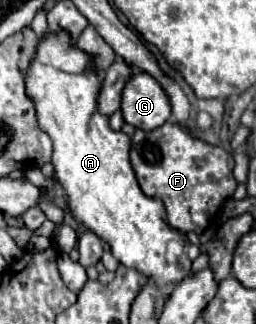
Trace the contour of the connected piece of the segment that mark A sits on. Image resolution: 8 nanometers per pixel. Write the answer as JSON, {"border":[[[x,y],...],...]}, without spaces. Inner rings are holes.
{"border":[[[67,33],[47,35],[39,41],[39,49],[35,59],[31,61],[29,73],[27,73],[27,95],[33,99],[37,109],[37,121],[39,127],[51,137],[53,141],[53,159],[55,165],[55,177],[61,183],[61,187],[67,193],[67,205],[73,215],[73,219],[81,225],[85,225],[91,233],[95,233],[101,241],[105,241],[111,247],[113,257],[117,257],[119,263],[123,263],[129,269],[135,269],[143,273],[149,281],[163,287],[169,283],[179,283],[187,273],[191,271],[191,263],[199,257],[199,247],[189,243],[185,233],[179,233],[177,229],[171,229],[167,223],[165,207],[159,199],[147,197],[133,177],[133,169],[129,163],[129,143],[131,139],[121,133],[113,131],[109,127],[109,119],[97,111],[97,93],[99,93],[99,77],[89,65],[89,57],[79,51],[75,45],[69,45]],[[169,241],[179,241],[183,245],[183,253],[177,261],[167,261],[167,245]]]}

